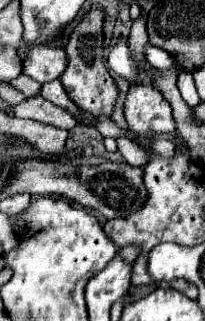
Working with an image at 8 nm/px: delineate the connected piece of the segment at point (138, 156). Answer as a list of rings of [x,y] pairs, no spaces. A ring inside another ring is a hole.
[[[116,138],[118,150],[123,154],[124,160],[137,167],[143,167],[148,162],[148,156],[144,153],[142,147],[136,145],[126,138]]]

